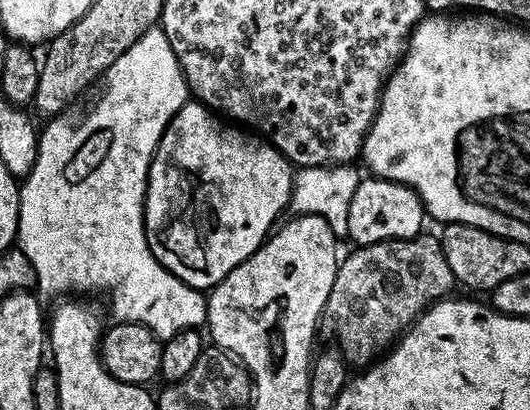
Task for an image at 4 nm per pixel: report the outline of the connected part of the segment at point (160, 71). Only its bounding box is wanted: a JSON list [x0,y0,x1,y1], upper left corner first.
[17,29,207,339]

